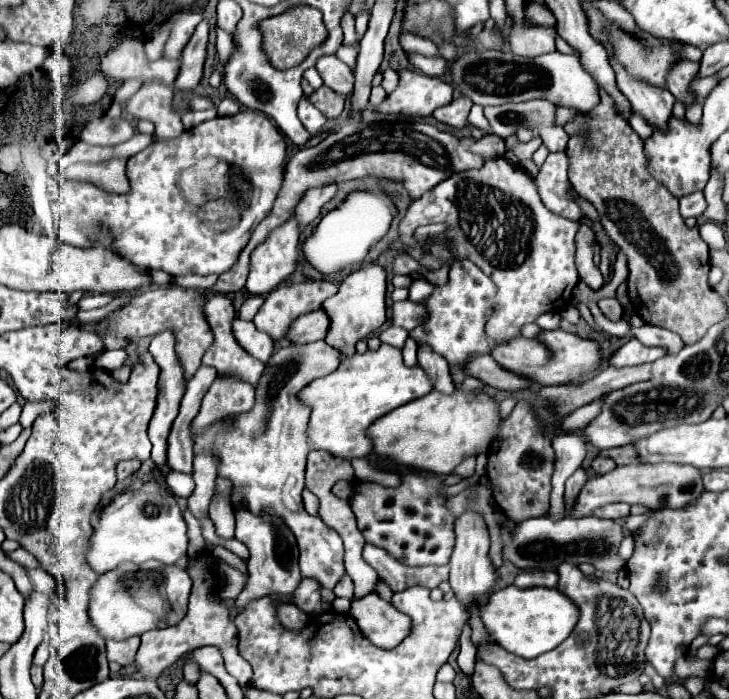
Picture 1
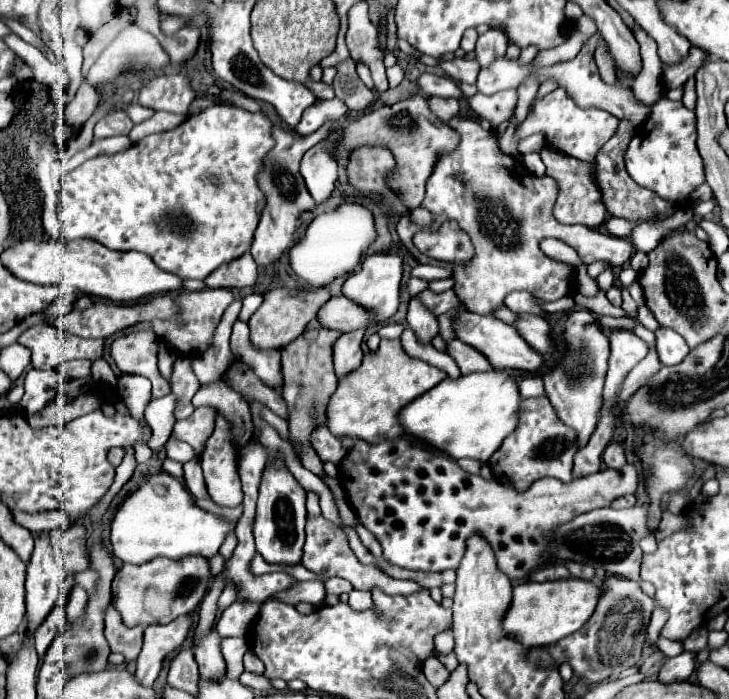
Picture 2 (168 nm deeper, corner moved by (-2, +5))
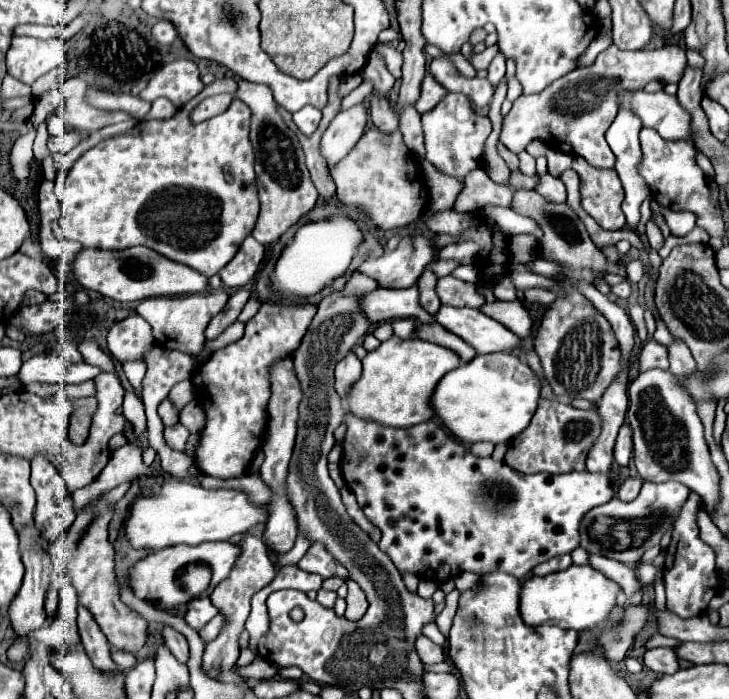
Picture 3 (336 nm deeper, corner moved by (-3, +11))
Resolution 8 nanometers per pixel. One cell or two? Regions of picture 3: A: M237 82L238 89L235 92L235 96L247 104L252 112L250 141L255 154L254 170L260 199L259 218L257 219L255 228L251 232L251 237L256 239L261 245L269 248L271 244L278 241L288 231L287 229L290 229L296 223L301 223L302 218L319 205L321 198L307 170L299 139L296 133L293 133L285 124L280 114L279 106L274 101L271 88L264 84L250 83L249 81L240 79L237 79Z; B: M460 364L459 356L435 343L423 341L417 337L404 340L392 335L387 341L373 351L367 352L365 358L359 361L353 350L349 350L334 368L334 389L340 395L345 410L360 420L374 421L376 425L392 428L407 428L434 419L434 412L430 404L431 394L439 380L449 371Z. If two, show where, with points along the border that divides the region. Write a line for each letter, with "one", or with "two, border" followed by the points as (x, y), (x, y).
A: one
B: two, border (362, 361), (360, 376), (347, 389), (343, 400)

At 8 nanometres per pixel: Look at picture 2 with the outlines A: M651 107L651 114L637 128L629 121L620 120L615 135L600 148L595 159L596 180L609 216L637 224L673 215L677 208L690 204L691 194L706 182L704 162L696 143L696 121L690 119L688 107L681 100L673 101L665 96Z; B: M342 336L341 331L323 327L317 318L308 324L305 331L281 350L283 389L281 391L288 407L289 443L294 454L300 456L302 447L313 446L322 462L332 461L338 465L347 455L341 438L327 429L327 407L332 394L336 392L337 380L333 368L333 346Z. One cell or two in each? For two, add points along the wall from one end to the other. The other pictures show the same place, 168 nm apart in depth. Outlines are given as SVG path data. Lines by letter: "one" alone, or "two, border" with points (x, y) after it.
A: two, border (635, 128), (623, 154), (625, 170), (639, 184), (653, 190), (676, 208)
B: two, border (326, 426), (319, 426), (311, 434), (311, 445)

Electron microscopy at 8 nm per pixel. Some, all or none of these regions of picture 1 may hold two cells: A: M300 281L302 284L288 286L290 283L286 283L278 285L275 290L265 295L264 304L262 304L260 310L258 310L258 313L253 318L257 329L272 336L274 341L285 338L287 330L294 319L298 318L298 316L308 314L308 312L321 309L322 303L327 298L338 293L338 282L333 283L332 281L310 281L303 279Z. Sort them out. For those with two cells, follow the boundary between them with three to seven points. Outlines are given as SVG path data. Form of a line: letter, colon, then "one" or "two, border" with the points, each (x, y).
A: one

